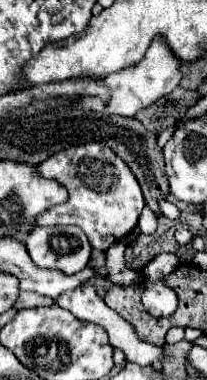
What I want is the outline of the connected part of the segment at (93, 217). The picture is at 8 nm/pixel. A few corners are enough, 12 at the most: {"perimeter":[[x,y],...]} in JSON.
{"perimeter":[[97,143],[39,173],[69,201],[35,225],[79,225],[93,249],[125,239],[145,207],[131,169]]}

